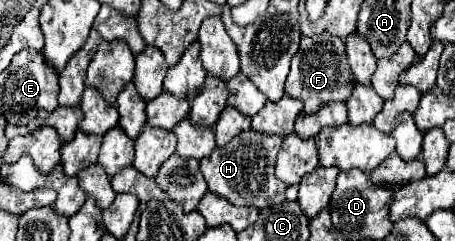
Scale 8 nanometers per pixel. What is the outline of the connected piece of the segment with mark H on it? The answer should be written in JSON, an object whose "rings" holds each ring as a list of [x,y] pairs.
{"rings":[[[258,131],[240,133],[226,147],[216,147],[210,157],[200,161],[200,171],[208,183],[208,189],[236,207],[258,207],[280,205],[286,197],[286,185],[276,179],[274,165],[276,155],[282,145],[282,137],[270,137]]]}

